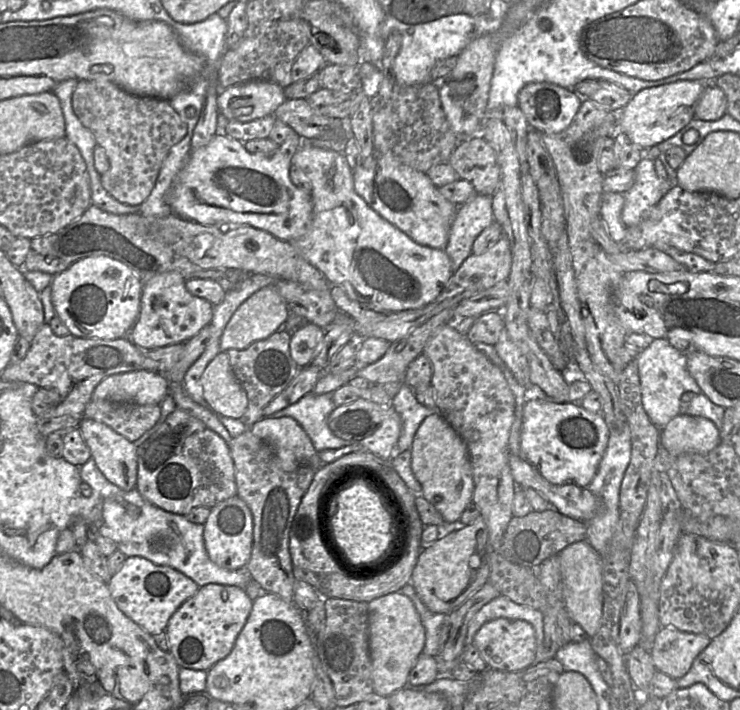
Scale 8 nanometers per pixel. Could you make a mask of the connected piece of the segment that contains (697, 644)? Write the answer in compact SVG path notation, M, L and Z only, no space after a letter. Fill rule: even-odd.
M661 627L654 637L650 654L658 671L678 680L689 671L695 658L710 641L703 634Z

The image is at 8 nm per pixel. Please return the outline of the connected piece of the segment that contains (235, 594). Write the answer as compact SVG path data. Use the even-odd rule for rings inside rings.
M207 584L199 587L171 616L165 632L169 652L180 668L208 671L233 649L252 609L253 601L236 586Z

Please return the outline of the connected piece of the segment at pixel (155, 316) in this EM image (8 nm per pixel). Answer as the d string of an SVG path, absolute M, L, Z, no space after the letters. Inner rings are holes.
M179 272L158 274L143 282L140 314L129 332L129 340L143 351L185 343L203 327L211 324L214 306L204 298L192 295Z

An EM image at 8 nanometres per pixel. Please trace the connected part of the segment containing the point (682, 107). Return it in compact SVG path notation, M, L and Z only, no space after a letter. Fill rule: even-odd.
M683 80L643 89L633 94L617 113L617 129L625 132L641 149L656 146L675 135L694 118L694 108L706 86L711 83Z

